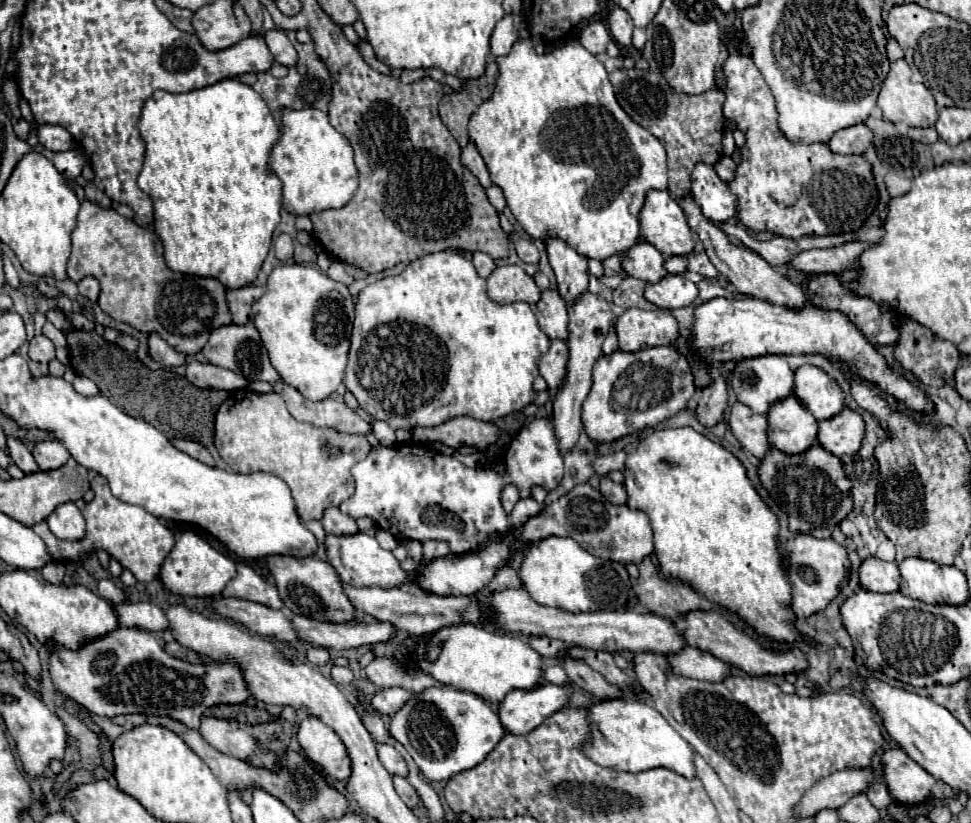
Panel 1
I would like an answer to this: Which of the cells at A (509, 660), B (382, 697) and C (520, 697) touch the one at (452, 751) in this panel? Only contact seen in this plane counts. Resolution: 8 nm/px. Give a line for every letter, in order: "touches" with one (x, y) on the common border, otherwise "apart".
A: touches (467, 690)
B: touches (401, 706)
C: touches (499, 720)

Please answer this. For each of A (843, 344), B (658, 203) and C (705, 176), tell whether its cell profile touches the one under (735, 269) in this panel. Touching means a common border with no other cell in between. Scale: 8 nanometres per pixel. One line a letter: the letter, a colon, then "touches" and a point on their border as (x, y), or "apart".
A: touches (774, 302)
B: touches (687, 221)
C: touches (702, 210)

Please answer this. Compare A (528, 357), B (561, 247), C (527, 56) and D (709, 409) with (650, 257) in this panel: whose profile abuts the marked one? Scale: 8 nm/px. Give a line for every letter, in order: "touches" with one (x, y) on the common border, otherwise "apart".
A: apart
B: apart
C: touches (631, 246)
D: apart

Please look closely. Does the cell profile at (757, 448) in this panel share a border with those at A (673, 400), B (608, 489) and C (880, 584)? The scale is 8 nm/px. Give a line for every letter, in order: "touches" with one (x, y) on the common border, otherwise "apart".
A: apart
B: apart
C: apart

